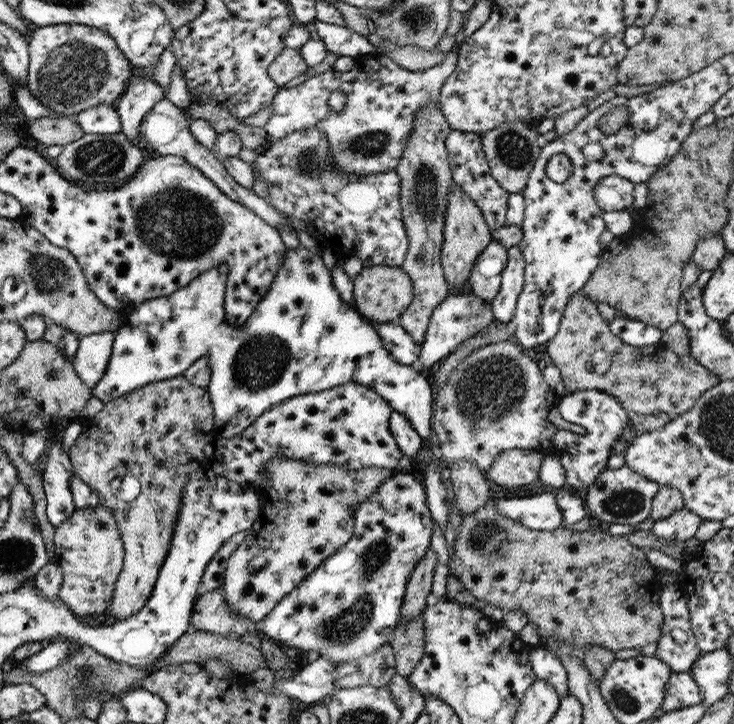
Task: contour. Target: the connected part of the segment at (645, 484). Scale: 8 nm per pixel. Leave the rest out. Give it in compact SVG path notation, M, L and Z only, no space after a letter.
M630 467L612 468L602 471L586 491L586 508L590 510L595 525L632 524L646 525L653 500L660 486L640 476Z

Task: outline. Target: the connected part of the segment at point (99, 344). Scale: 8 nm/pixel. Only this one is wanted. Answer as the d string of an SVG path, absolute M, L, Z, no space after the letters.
M92 333L80 337L76 354L71 361L80 380L94 388L104 376L112 358L114 334Z

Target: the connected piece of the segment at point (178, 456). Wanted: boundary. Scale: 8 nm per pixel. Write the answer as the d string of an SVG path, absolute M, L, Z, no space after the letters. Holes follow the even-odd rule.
M184 376L152 382L124 396L104 402L102 410L91 420L87 419L69 451L76 475L98 494L100 505L114 511L116 524L122 535L125 558L109 606L116 621L130 618L140 612L148 602L160 569L170 552L173 528L180 512L181 497L184 496L188 476L196 475L200 469L209 469L208 460L204 457L204 446L210 446L215 441L212 410L213 404L207 387L194 386ZM125 475L135 477L142 485L140 495L128 502L117 500L110 487L114 478Z

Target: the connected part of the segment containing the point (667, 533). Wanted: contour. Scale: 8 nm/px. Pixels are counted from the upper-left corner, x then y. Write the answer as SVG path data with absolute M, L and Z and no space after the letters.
M682 507L666 518L649 523L647 528L661 539L686 540L695 536L703 521L696 513Z

